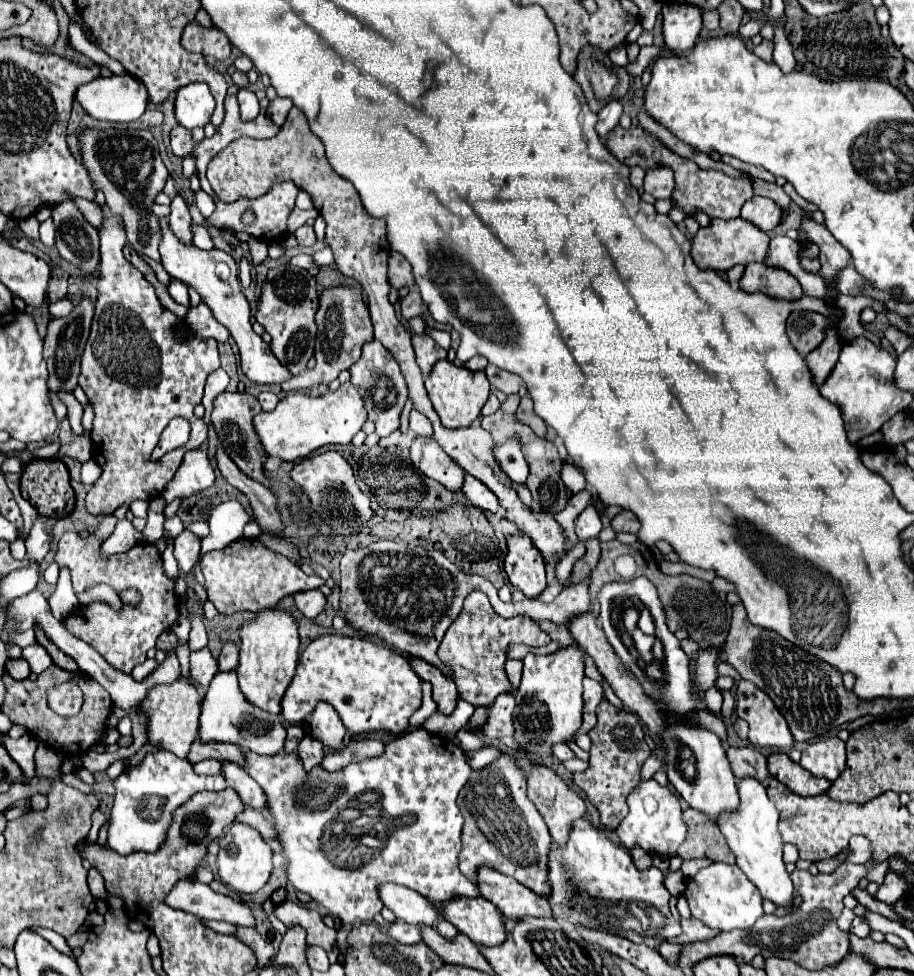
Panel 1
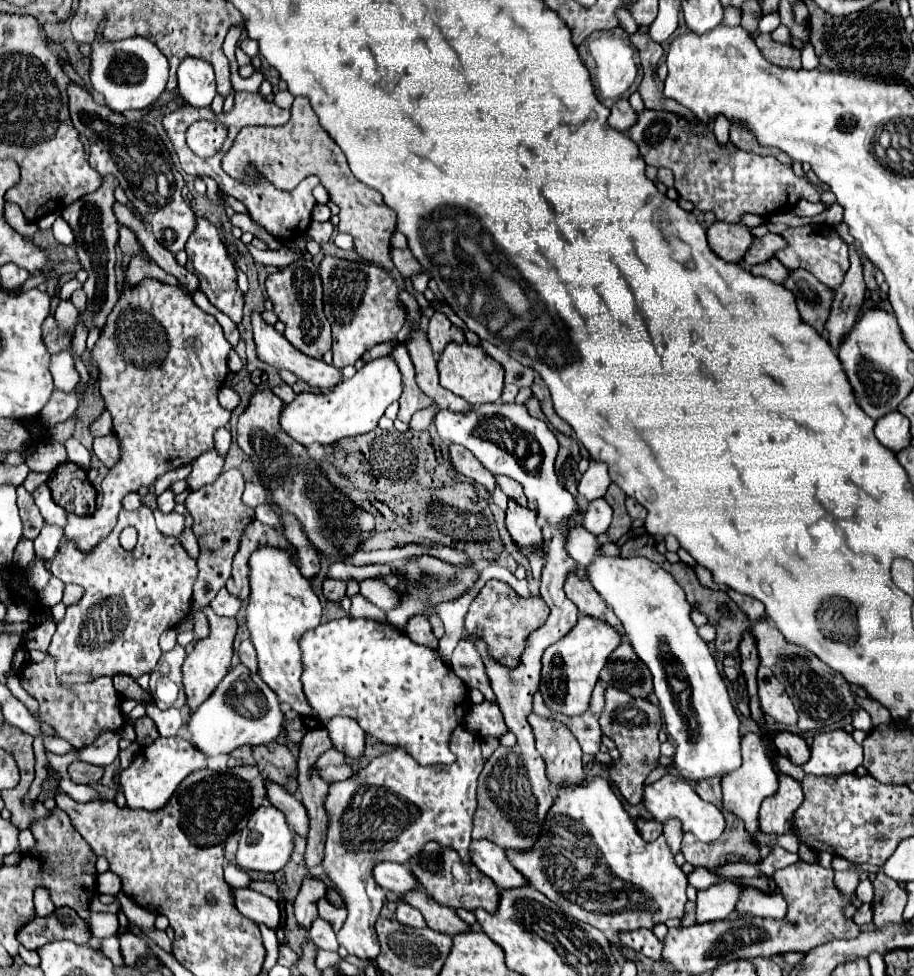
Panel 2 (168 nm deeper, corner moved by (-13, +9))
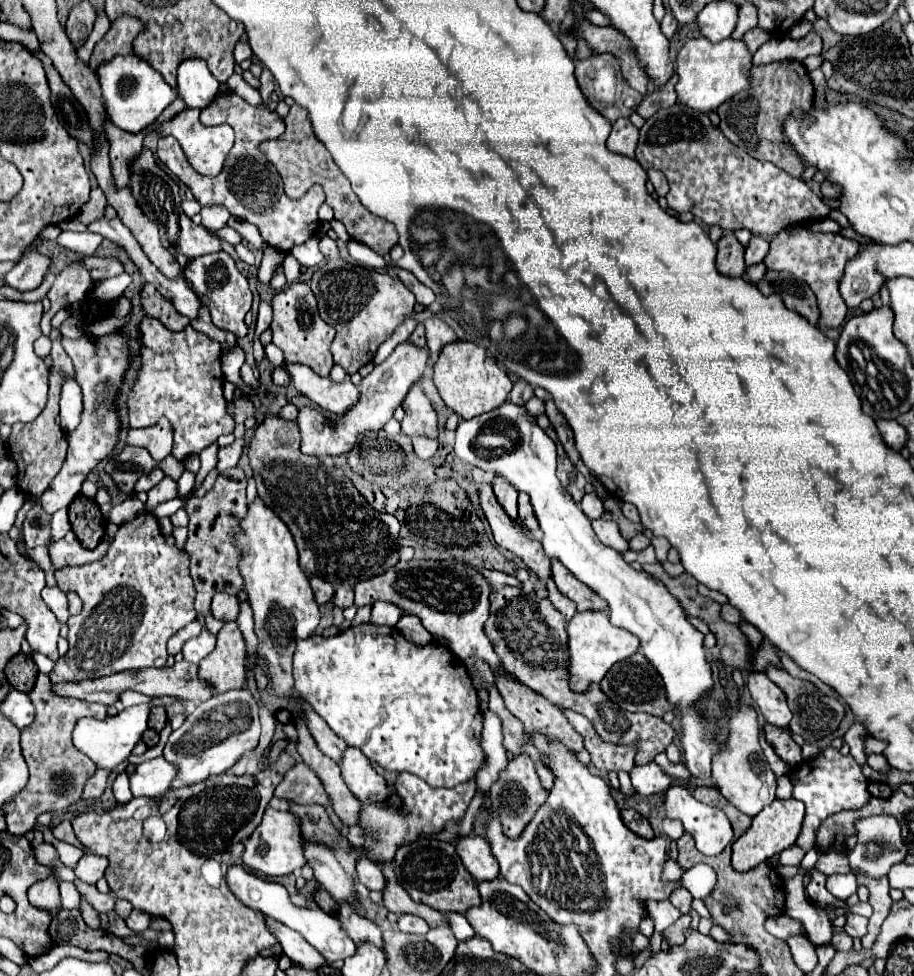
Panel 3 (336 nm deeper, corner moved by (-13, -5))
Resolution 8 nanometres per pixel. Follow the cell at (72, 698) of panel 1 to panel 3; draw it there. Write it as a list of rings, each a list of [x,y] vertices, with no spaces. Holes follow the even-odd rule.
[[[142,512],[140,516],[136,516],[134,520],[118,528],[114,542],[110,544],[102,560],[82,564],[82,566],[62,568],[56,572],[56,580],[58,580],[58,588],[62,588],[64,592],[72,590],[82,598],[84,610],[78,616],[72,616],[68,620],[70,652],[64,658],[60,658],[54,670],[50,672],[52,684],[78,682],[84,678],[100,678],[114,672],[148,668],[148,666],[162,668],[168,658],[166,642],[180,628],[196,620],[196,612],[194,612],[196,592],[194,592],[194,584],[188,572],[188,556],[184,550],[170,546],[164,540],[158,520],[148,512]]]

